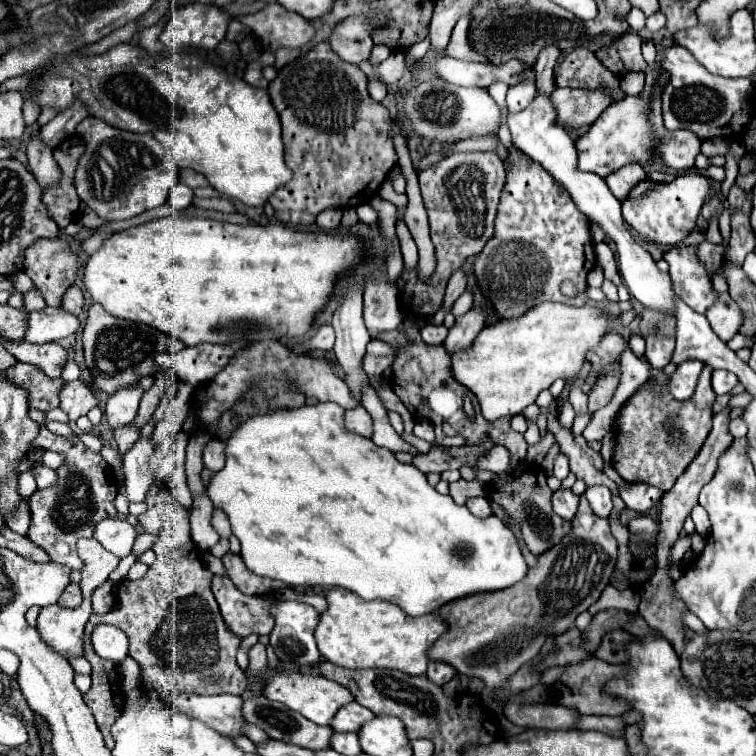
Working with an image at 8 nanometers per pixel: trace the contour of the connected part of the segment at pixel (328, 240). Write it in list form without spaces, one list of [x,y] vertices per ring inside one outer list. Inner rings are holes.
[[[173,215],[173,217],[161,217],[153,219],[149,223],[141,223],[137,227],[125,229],[121,233],[115,233],[107,237],[101,245],[99,251],[95,251],[83,271],[83,283],[89,293],[89,297],[95,303],[101,303],[103,309],[117,317],[117,319],[127,319],[135,323],[145,323],[149,327],[155,327],[159,331],[165,331],[173,335],[177,341],[183,341],[185,345],[197,345],[197,343],[227,343],[227,341],[267,341],[267,339],[285,339],[285,337],[301,337],[309,331],[315,313],[327,303],[333,283],[337,275],[343,275],[349,271],[349,267],[355,267],[359,257],[361,257],[361,243],[353,235],[325,235],[325,233],[301,233],[283,225],[233,225],[233,223],[219,223],[213,219],[203,219],[203,217],[185,217],[185,215]]]

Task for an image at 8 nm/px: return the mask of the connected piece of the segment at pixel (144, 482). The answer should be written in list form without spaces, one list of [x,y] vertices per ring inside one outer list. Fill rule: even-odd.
[[[139,437],[123,457],[125,493],[129,501],[145,501],[147,489],[153,483],[153,473],[159,467],[159,453],[151,437]]]

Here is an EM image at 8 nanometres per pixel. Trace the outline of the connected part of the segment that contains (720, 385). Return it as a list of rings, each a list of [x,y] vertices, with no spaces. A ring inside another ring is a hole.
[[[715,369],[713,371],[713,389],[715,389],[717,395],[729,393],[737,383],[739,381],[731,371],[725,371],[725,369]]]

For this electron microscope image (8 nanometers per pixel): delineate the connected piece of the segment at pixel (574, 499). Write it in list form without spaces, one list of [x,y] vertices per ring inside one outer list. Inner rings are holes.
[[[561,487],[561,489],[557,489],[553,493],[551,503],[553,503],[553,511],[559,517],[571,521],[573,515],[575,515],[575,511],[577,511],[577,505],[579,505],[579,495],[575,495],[571,489],[563,489]]]

